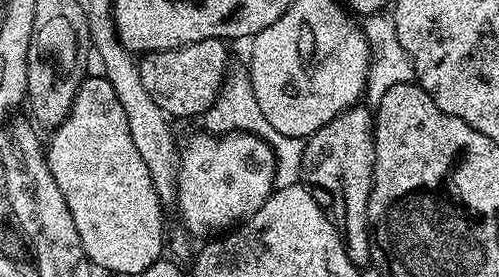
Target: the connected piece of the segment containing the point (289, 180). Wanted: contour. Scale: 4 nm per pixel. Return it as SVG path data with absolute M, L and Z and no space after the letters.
M230 67L225 74L225 83L222 84L215 102L206 110L203 117L208 131L213 134L228 134L230 132L253 132L262 136L273 147L275 154L275 178L274 185L277 188L286 188L298 183L302 179L301 163L303 162L303 150L305 140L300 136L284 136L263 118L263 110L259 110L259 102L255 102L255 90L251 86L248 67Z

